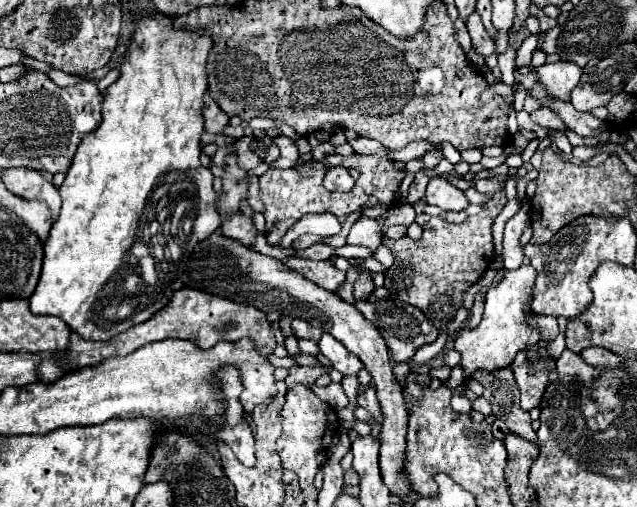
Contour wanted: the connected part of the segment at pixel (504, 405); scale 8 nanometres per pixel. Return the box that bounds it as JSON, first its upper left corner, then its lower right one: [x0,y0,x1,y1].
[473,366,537,442]

